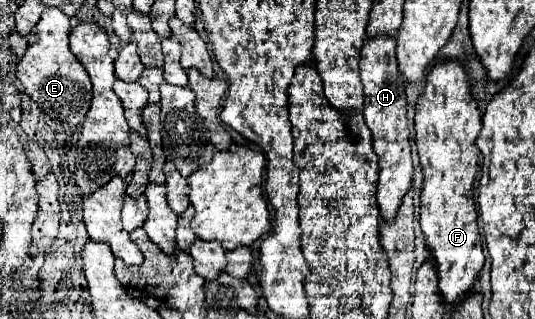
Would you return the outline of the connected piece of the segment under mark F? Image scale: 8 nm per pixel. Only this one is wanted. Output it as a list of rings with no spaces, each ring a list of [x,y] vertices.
[[[456,60],[436,64],[428,76],[422,94],[416,100],[416,148],[424,172],[420,196],[420,224],[426,244],[436,260],[440,292],[446,302],[458,302],[478,280],[484,266],[482,238],[474,204],[474,180],[478,176],[482,154],[476,146],[482,128],[482,114],[470,92],[470,80]]]

